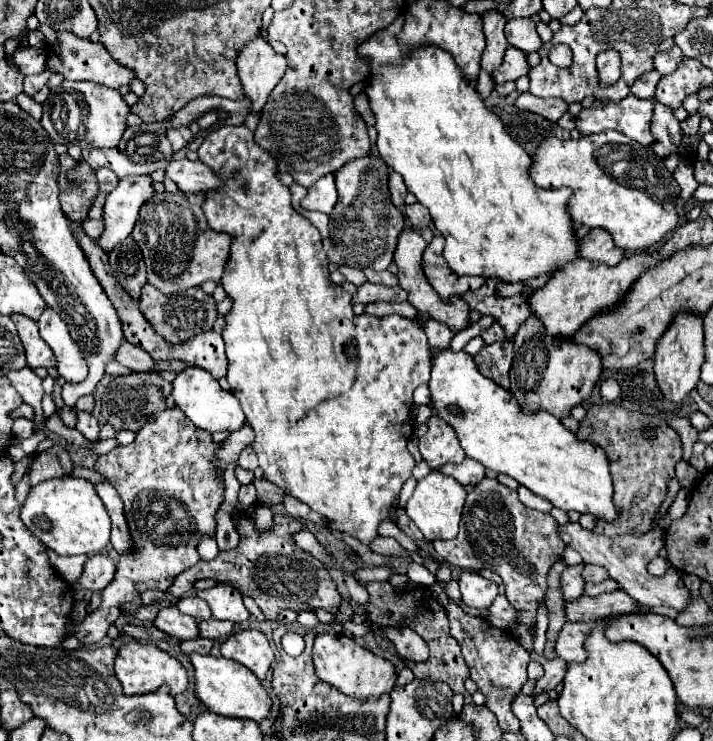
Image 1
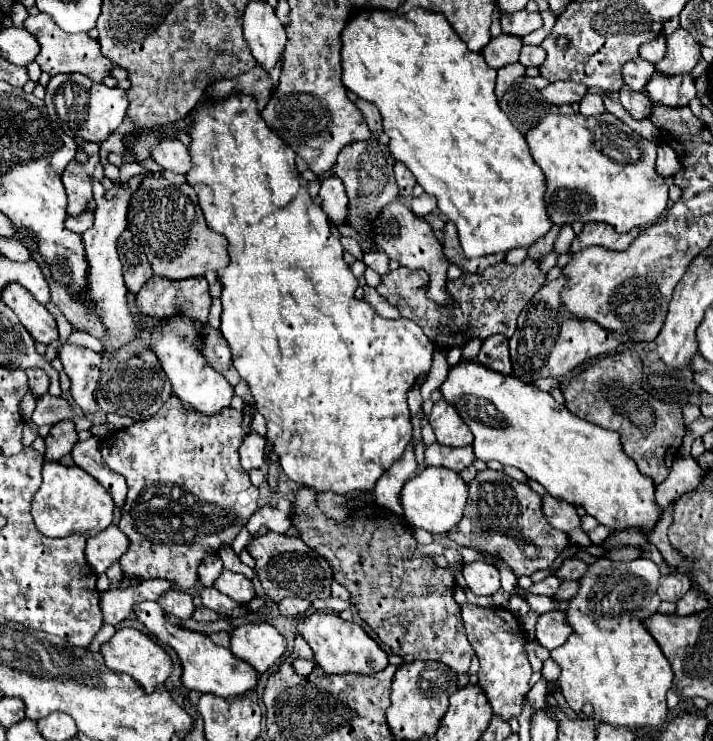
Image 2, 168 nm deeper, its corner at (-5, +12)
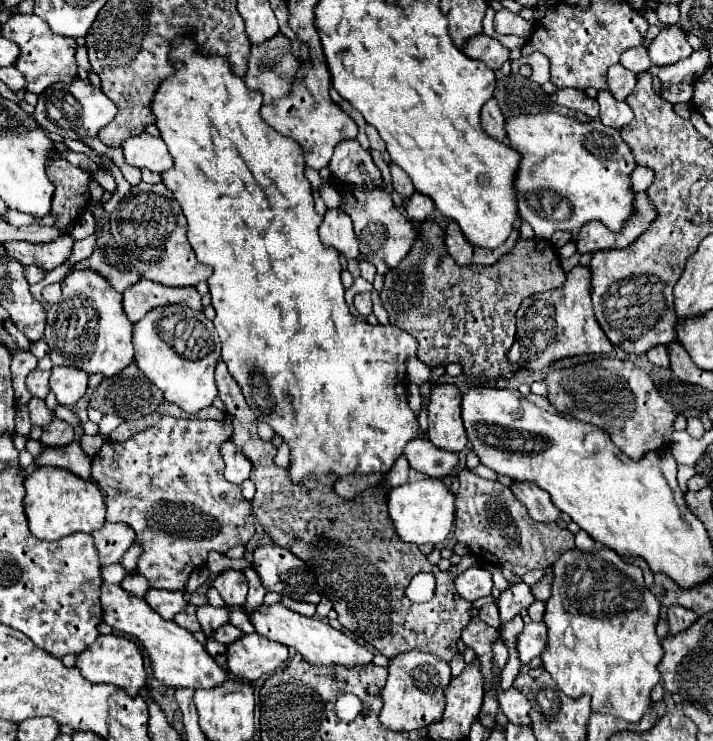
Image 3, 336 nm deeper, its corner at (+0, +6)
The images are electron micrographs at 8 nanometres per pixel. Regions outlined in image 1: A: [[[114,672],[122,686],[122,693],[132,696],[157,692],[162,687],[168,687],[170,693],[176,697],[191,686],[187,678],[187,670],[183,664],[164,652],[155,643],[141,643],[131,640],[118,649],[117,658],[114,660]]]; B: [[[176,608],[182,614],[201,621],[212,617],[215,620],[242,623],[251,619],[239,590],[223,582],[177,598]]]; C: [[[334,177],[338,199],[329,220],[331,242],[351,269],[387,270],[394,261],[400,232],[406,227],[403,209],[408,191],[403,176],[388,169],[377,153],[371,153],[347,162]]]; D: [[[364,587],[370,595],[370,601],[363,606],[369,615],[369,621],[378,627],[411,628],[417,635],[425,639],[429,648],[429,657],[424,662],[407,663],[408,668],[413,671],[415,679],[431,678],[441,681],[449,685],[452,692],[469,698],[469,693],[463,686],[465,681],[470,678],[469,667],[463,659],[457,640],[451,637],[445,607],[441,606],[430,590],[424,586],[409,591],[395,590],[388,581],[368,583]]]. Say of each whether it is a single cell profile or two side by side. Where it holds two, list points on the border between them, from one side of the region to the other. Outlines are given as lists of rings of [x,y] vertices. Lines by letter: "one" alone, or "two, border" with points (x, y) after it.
A: one
B: two, border (197, 592), (208, 606), (212, 616)
C: two, border (390, 170), (387, 175), (387, 188), (390, 200), (402, 211)
D: one

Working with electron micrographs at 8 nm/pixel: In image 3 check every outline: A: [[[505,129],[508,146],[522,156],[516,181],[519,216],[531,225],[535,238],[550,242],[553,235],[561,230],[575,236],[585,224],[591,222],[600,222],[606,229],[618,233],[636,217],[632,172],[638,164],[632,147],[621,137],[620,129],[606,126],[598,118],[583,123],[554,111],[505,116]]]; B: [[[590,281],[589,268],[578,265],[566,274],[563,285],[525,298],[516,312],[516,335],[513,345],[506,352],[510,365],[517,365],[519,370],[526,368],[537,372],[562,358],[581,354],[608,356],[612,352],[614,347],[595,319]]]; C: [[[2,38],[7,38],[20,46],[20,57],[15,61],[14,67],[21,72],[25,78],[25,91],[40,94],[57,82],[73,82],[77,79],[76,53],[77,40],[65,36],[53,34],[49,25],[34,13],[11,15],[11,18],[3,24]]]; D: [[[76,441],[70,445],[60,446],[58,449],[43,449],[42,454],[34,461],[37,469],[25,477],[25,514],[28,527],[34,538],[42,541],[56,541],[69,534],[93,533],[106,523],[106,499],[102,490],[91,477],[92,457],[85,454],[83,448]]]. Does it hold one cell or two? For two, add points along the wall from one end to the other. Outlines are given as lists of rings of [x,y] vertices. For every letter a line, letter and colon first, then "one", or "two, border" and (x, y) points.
A: one
B: one
C: one
D: two, border (38, 466), (45, 464), (61, 467), (72, 471), (78, 477), (92, 481)

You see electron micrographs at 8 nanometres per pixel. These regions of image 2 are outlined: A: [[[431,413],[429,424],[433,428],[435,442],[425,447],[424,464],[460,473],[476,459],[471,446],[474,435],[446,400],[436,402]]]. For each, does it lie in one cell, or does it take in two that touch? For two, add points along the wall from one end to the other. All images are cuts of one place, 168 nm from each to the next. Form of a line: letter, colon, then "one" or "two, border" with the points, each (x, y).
A: two, border (435, 442), (453, 446), (470, 445)

